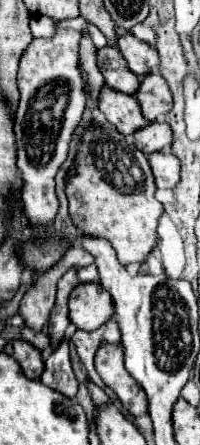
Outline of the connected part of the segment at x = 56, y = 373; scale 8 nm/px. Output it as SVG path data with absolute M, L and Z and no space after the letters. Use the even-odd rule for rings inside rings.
M64 338L60 346L48 356L46 360L46 370L40 376L40 382L58 390L66 398L74 398L78 390L78 382L74 378L70 358L68 358L68 340Z

